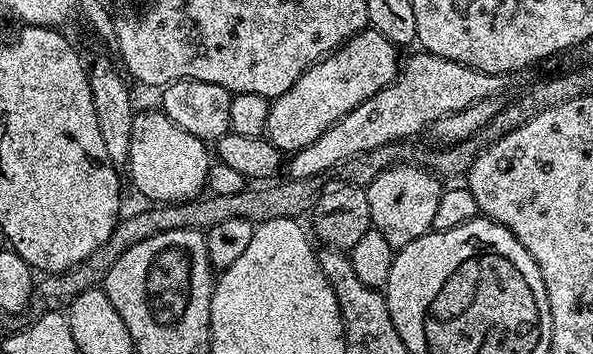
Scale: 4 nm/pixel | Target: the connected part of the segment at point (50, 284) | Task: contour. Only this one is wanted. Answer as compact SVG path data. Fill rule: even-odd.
M245 188L239 193L234 193L233 196L205 194L185 202L151 204L148 205L148 210L139 210L136 214L129 215L128 218L127 215L120 217L109 240L105 240L105 244L101 244L101 248L97 248L97 252L93 252L93 256L85 256L85 260L81 260L81 264L77 264L65 272L48 274L38 279L33 299L34 305L36 307L39 305L40 311L66 311L71 302L77 300L77 296L81 296L81 292L89 292L102 287L105 276L109 276L109 268L113 268L113 264L117 264L117 260L121 256L125 256L125 252L129 252L129 248L133 248L133 244L141 244L141 240L149 240L149 236L157 236L161 232L169 232L177 228L189 227L206 230L213 224L219 224L229 218L249 219L254 222L284 218L282 214L279 214L279 198L271 198L271 202L250 202L251 193L250 189ZM255 206L271 206L271 210L255 210Z

